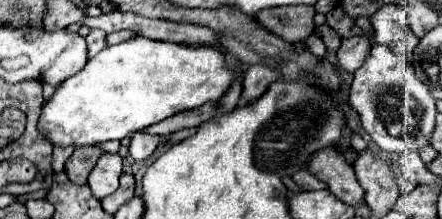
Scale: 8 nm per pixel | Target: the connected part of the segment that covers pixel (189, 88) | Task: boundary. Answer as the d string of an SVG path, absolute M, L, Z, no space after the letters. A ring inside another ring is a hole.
M147 38L127 40L115 46L107 46L95 58L91 58L81 72L59 84L53 96L43 104L39 118L39 134L57 148L83 148L97 146L107 140L123 140L135 132L157 124L177 112L199 108L209 100L219 100L235 74L225 68L225 56L211 46L183 46L173 42L157 42Z

